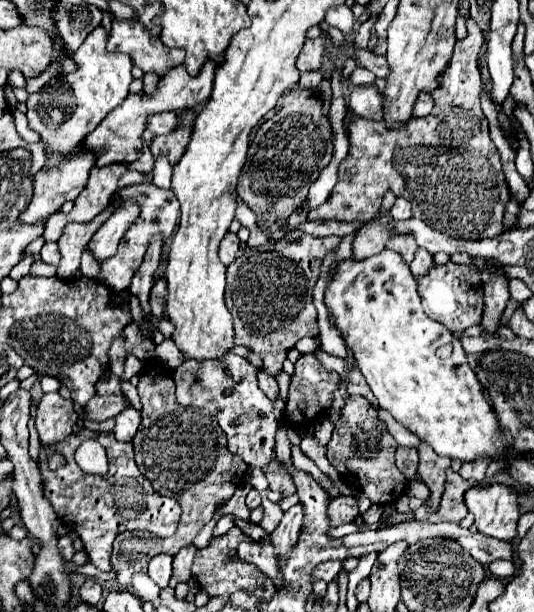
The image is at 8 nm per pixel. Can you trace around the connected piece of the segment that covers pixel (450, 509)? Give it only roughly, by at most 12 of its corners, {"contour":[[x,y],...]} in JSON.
{"contour":[[446,471],[446,489],[436,513],[426,505],[414,511],[415,520],[460,523],[468,509],[468,485],[456,471]]}

